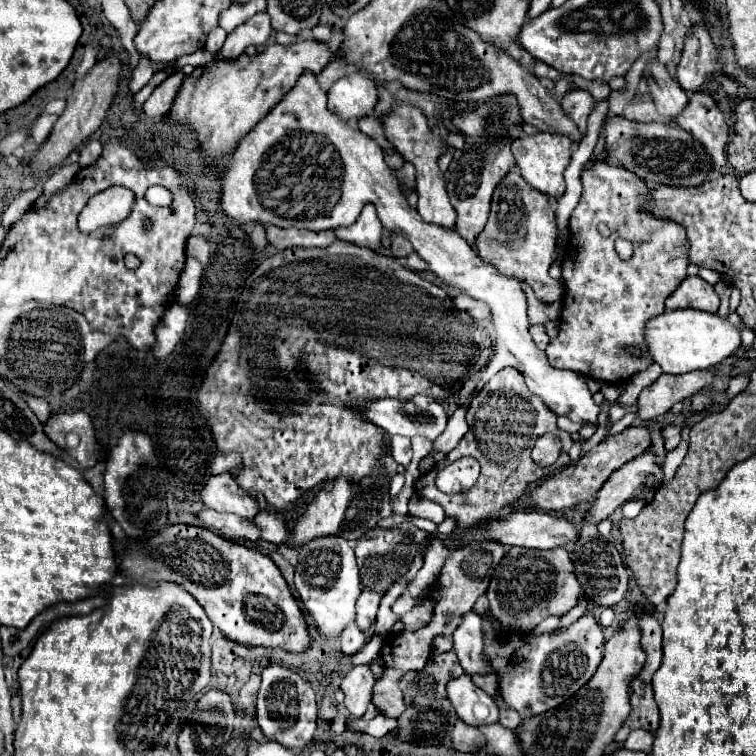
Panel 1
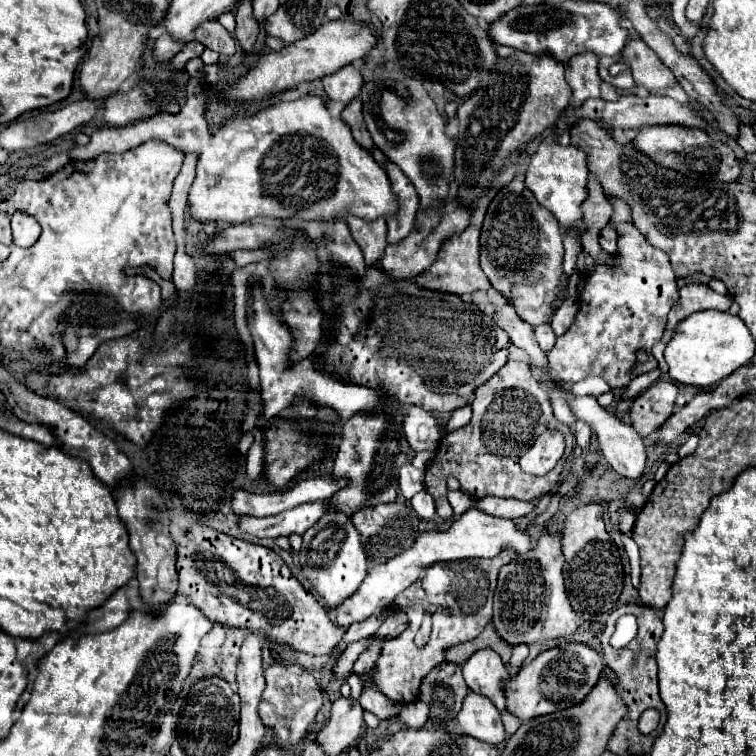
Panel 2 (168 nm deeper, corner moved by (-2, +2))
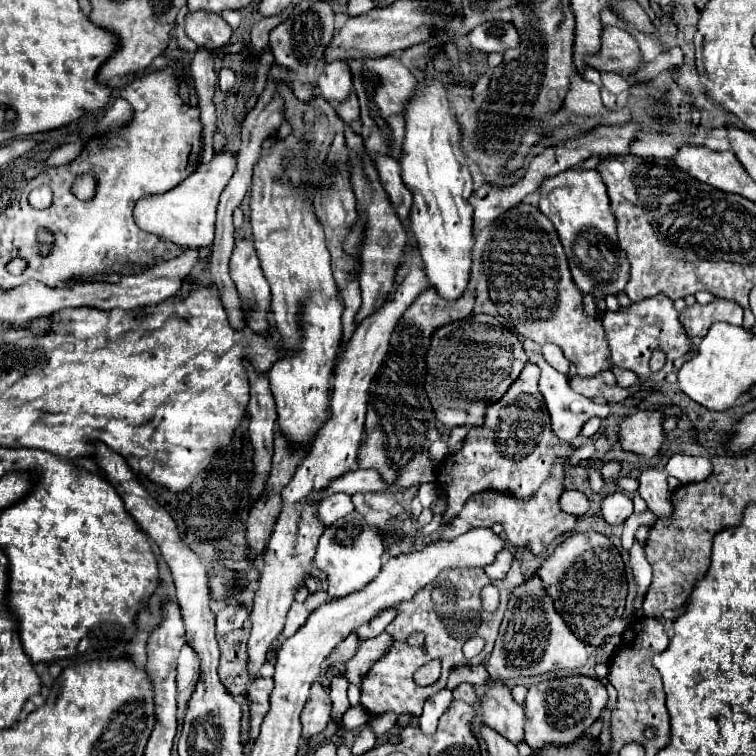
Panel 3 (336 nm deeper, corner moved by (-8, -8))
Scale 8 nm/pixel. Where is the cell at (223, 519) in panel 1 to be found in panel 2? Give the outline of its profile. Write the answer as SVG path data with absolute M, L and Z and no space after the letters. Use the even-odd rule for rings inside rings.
M317 500L267 518L243 516L239 522L239 530L259 538L305 534L325 512L329 512L329 508L333 508L331 500Z

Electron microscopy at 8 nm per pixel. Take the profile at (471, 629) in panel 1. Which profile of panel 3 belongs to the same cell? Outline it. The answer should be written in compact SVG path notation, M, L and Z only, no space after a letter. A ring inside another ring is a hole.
M489 682L483 686L485 694L477 700L479 710L487 726L503 734L513 744L523 740L523 706L517 704L511 696L511 690L505 682Z

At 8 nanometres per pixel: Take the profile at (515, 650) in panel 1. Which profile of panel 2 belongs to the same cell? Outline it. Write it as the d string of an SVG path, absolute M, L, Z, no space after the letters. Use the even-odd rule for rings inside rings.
M569 642L561 648L541 652L531 664L523 666L515 678L511 678L507 688L507 710L521 722L525 722L537 716L553 714L557 710L581 704L591 692L591 688L599 682L601 670L603 670L601 656L585 644Z

